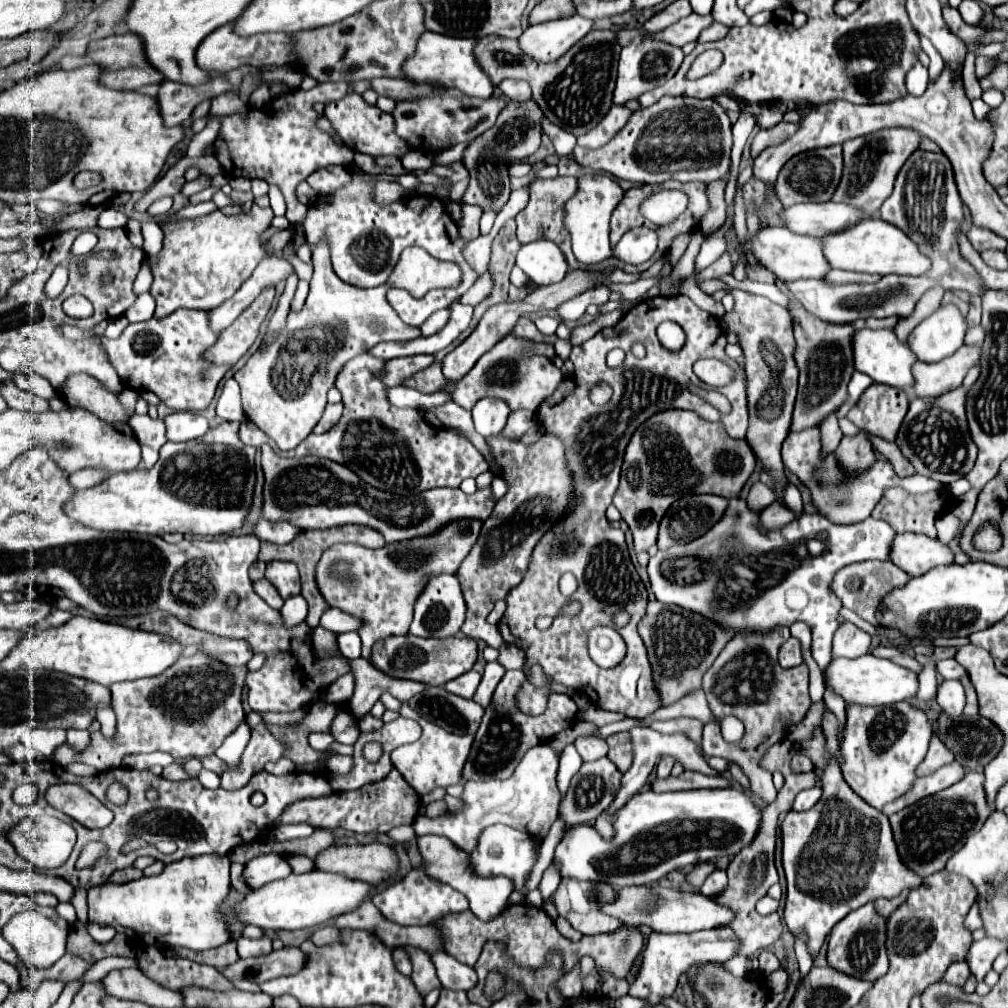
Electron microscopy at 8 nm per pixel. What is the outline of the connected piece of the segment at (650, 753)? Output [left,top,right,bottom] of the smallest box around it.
[608,726,718,822]

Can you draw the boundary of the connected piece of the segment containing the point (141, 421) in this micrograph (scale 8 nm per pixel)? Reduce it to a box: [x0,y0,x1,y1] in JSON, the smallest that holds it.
[128,416,166,450]

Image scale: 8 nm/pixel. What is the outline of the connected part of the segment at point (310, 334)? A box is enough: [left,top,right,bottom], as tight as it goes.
[234,244,420,450]

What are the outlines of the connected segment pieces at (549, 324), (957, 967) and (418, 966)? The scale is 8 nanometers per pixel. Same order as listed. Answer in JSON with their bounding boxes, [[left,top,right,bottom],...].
[[536,316,560,334],[944,962,970,986],[402,946,442,996]]

